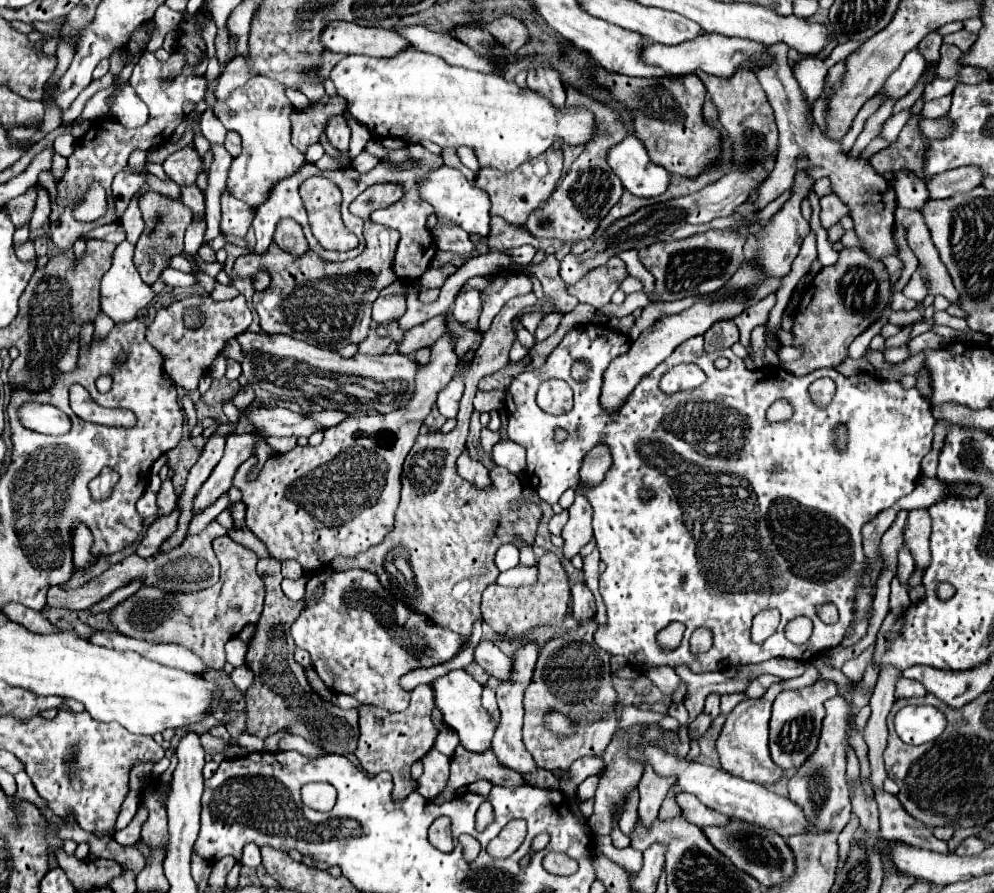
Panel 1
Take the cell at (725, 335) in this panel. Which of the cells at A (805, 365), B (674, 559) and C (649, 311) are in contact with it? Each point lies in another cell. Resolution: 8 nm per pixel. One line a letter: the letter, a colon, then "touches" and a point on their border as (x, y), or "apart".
A: apart
B: touches (709, 351)
C: apart

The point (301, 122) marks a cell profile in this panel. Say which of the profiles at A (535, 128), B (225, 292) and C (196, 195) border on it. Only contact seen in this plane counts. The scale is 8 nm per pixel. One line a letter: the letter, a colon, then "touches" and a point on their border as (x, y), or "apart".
A: touches (344, 99)
B: apart
C: apart

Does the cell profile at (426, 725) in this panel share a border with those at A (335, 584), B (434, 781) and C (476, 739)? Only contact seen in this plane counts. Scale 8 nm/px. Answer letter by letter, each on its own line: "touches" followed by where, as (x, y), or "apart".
A: touches (387, 709)
B: touches (426, 754)
C: touches (432, 696)

